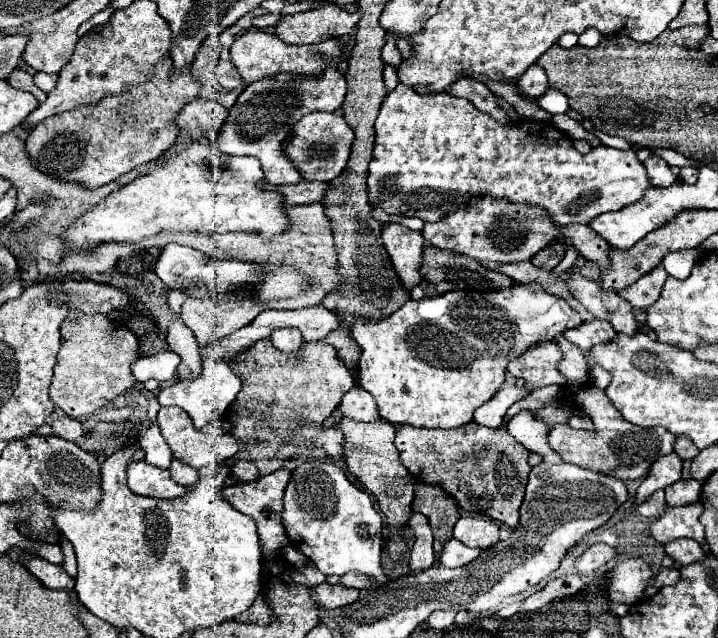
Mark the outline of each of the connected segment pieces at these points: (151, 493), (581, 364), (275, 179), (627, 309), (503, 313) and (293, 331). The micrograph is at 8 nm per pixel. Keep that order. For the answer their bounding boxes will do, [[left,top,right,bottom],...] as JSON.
[[127,460,191,500],[557,336,587,380],[217,68,345,184],[563,264,635,334],[351,282,581,428],[271,328,305,352]]

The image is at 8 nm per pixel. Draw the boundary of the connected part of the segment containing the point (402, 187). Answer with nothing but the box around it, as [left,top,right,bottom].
[367,84,649,226]

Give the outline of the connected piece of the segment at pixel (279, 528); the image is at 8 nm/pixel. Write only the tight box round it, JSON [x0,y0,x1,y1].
[223,468,291,560]

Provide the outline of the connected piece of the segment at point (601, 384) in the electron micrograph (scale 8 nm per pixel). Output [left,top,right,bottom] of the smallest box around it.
[589,368,611,390]

